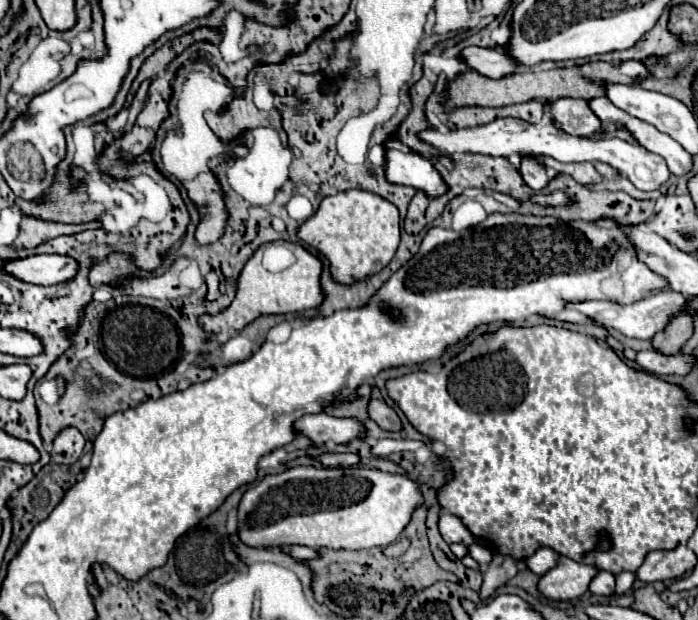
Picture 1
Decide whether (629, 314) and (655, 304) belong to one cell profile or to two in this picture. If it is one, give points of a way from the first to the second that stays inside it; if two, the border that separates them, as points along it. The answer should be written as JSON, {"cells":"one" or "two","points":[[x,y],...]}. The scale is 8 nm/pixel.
{"cells":"one","points":[[642,308]]}

